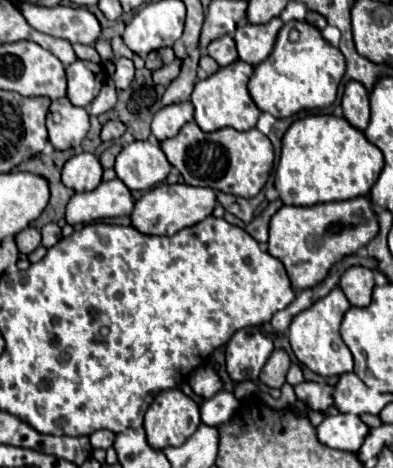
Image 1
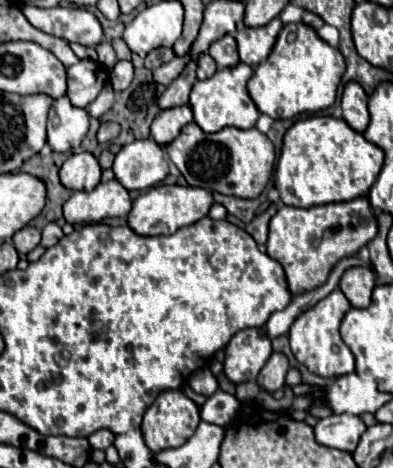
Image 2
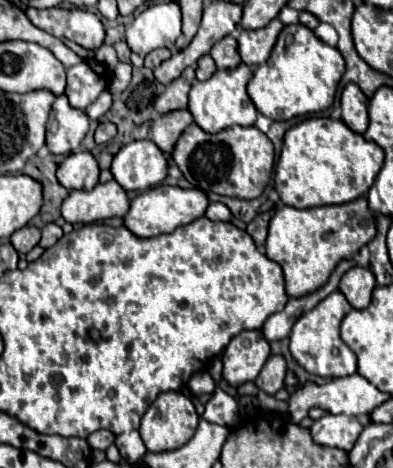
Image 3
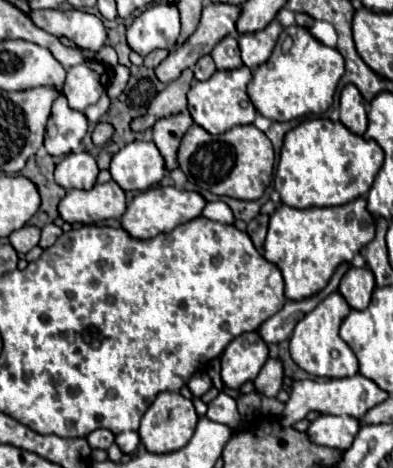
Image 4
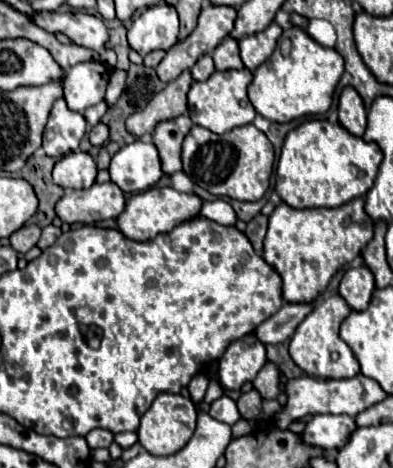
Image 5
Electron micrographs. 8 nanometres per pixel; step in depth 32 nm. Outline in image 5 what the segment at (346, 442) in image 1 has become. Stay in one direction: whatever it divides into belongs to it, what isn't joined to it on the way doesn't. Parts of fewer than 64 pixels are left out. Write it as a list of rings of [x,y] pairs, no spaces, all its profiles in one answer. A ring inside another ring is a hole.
[[[316,414],[312,420],[306,422],[300,438],[308,446],[316,446],[316,448],[324,448],[324,450],[336,450],[336,448],[346,444],[352,430],[356,430],[352,416]]]

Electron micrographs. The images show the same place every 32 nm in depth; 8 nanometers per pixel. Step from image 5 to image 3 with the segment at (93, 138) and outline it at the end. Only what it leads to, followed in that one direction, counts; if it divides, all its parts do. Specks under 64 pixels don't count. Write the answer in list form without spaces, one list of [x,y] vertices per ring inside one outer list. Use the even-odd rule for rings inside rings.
[[[100,122],[96,132],[94,132],[94,142],[96,144],[106,144],[116,136],[116,126],[112,122]]]

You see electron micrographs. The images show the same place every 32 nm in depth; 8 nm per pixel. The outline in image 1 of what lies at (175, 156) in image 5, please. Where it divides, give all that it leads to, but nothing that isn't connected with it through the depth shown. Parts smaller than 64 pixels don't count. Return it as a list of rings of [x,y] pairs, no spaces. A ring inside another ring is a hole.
[[[190,102],[164,106],[152,120],[152,134],[158,142],[168,140],[168,138],[176,136],[180,132],[180,128],[186,122],[190,122],[192,118],[194,118],[194,108]]]

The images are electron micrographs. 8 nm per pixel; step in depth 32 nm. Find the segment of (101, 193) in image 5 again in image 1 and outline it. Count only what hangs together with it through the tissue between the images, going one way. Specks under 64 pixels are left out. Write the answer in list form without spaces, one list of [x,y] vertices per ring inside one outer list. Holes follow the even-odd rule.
[[[118,180],[102,182],[90,192],[76,192],[66,204],[68,224],[90,224],[102,218],[128,216],[134,208],[134,198],[130,190]]]

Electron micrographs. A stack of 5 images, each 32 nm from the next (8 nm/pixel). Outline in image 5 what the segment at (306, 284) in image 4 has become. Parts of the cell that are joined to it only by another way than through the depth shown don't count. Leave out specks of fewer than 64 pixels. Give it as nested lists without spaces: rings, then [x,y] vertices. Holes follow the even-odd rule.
[[[354,198],[354,200],[350,200],[338,208],[304,208],[304,210],[290,208],[288,204],[282,202],[270,214],[262,258],[282,278],[282,298],[286,302],[312,304],[318,300],[318,296],[324,294],[332,276],[340,268],[348,266],[360,254],[360,250],[372,240],[372,236],[374,236],[374,220],[364,212],[364,200],[362,198]]]

